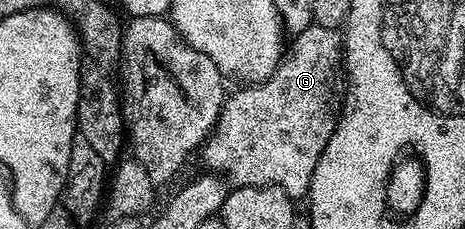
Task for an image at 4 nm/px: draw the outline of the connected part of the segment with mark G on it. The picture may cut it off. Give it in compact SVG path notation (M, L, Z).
M311 23L310 27L297 33L293 37L294 45L289 45L288 51L283 55L278 64L278 69L263 80L260 84L253 86L242 86L239 92L234 92L225 97L222 102L222 113L218 115L218 123L213 132L210 133L204 147L201 149L200 157L207 164L209 171L221 174L231 185L240 188L263 188L269 184L280 186L292 198L305 197L310 190L312 174L316 170L316 162L320 162L320 154L324 154L324 146L328 146L328 138L332 138L334 128L338 124L338 117L342 101L344 99L344 36L339 29L325 28L319 24Z

